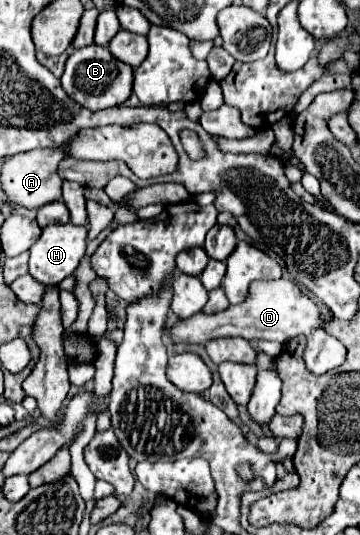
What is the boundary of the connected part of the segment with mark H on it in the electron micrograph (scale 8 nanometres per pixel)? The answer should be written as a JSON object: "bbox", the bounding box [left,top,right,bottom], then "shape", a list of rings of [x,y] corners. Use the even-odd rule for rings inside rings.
{"bbox":[30,223,86,285],"shape":[[[72,223],[44,227],[42,237],[30,249],[30,275],[44,285],[58,285],[64,277],[70,277],[86,253],[86,233],[86,227]]]}

